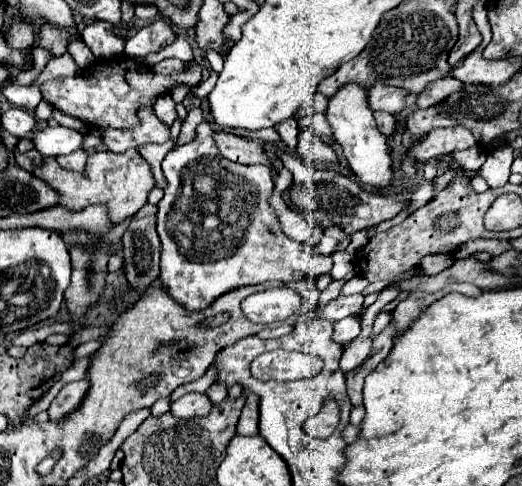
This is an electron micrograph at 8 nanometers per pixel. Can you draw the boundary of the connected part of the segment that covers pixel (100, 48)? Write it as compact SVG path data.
M98 20L88 24L82 30L82 38L96 58L108 58L108 56L124 52L124 40L114 36L112 26L108 22Z

